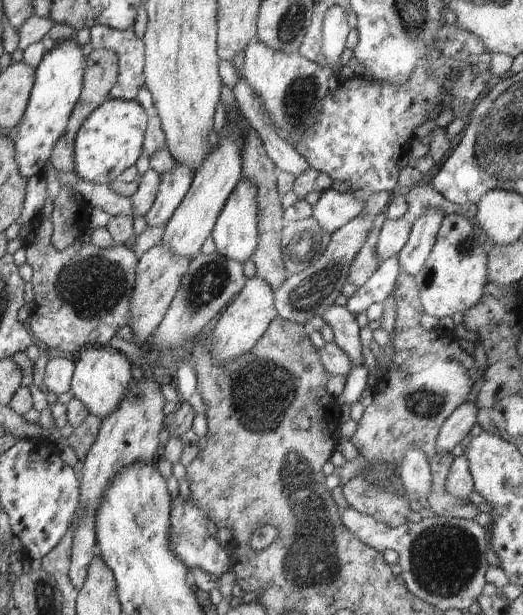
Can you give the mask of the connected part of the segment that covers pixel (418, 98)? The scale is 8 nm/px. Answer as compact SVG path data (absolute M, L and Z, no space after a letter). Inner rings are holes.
M446 24L437 31L437 46L430 50L411 73L407 82L393 86L372 76L355 75L352 79L340 80L336 90L329 90L321 97L320 112L316 121L296 142L295 150L306 159L310 168L326 173L333 181L348 181L352 191L361 190L366 194L392 192L399 180L398 160L403 157L413 140L412 131L426 123L434 108L439 113L451 107L455 117L468 121L471 111L478 99L489 91L496 80L490 72L490 53L478 36L471 31L458 27L457 24Z

